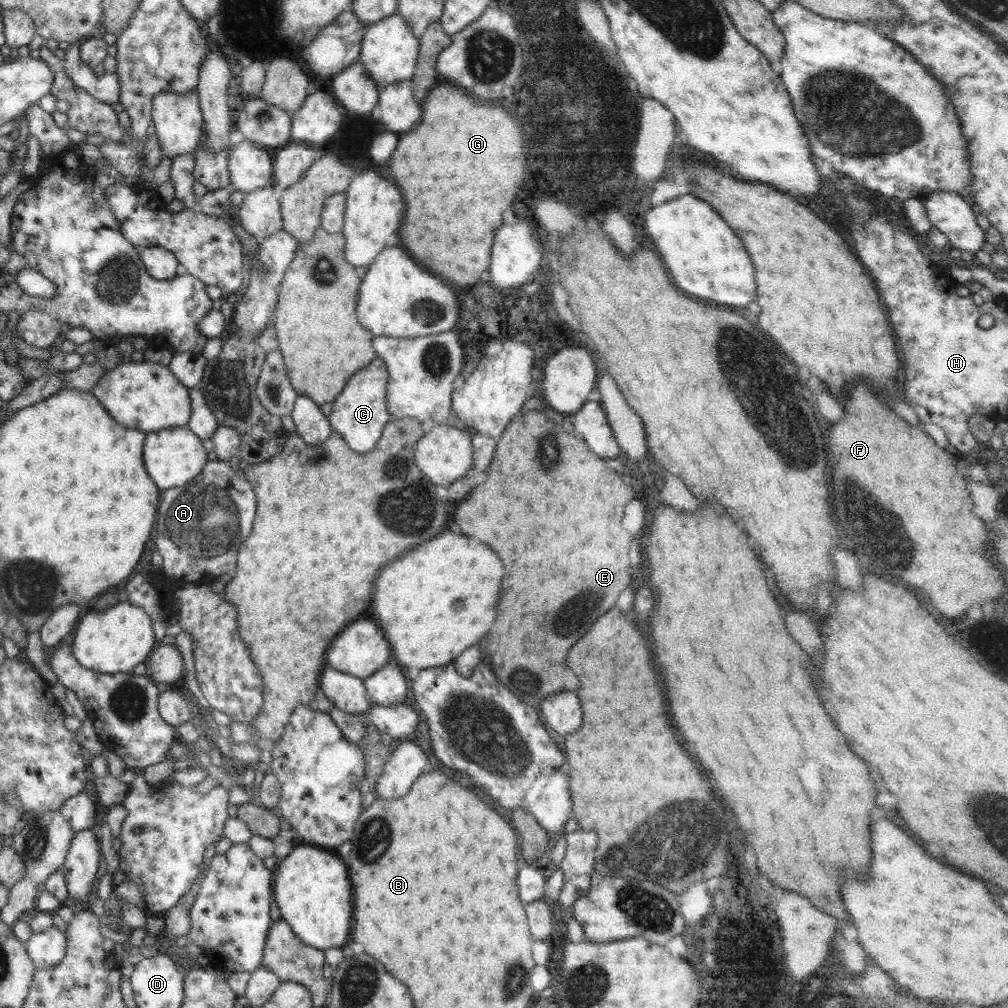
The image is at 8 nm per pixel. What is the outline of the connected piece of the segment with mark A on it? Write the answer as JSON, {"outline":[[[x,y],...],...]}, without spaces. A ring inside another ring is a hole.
{"outline":[[[218,460],[204,464],[200,475],[182,488],[162,491],[162,502],[157,509],[155,550],[163,558],[163,569],[172,579],[184,579],[186,585],[213,580],[221,574],[234,574],[237,550],[252,532],[256,518],[256,495],[250,482],[240,470]]]}

